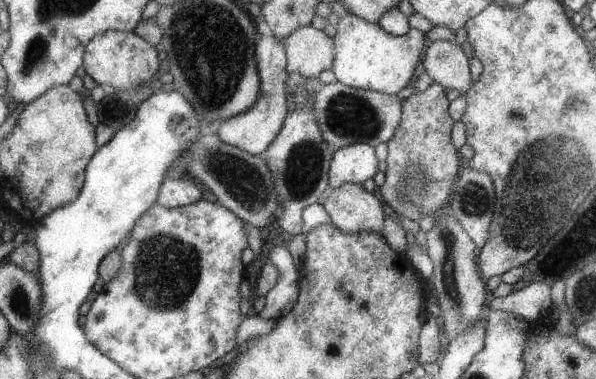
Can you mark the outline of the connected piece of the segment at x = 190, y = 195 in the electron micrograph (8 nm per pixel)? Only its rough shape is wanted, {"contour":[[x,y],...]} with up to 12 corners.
{"contour":[[167,177],[157,204],[170,209],[201,198],[191,178]]}

